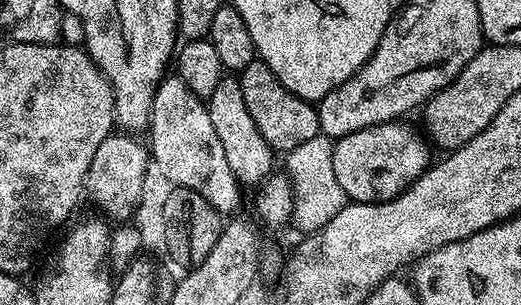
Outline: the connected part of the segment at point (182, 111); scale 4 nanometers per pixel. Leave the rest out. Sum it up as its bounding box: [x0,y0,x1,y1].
[148,74,244,214]

